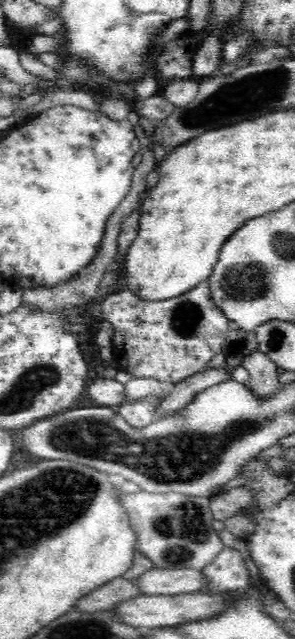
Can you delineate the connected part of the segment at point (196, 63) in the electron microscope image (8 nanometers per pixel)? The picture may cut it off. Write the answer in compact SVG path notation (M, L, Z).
M206 36L202 45L192 55L193 73L202 77L212 77L221 74L220 65L223 64L223 46L225 41L217 36Z

